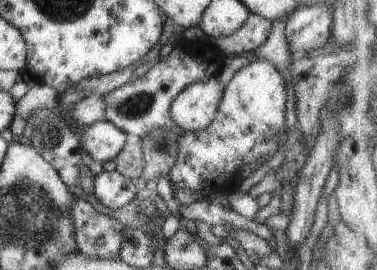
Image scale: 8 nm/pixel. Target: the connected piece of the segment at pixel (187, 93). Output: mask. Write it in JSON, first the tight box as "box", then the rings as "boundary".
{"box":[171,76,223,132],"boundary":[[[219,76],[187,85],[171,103],[173,126],[187,132],[203,130],[216,117],[223,93]]]}

